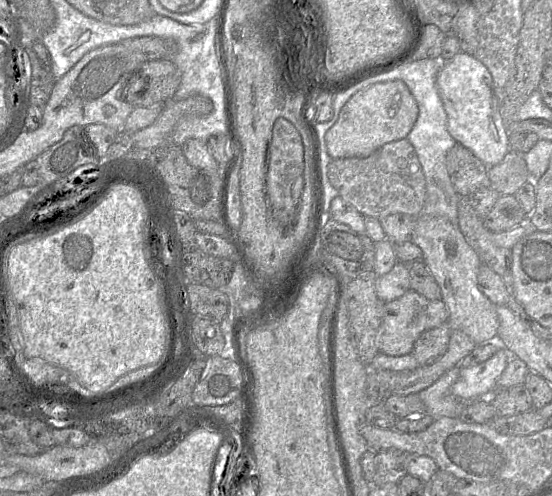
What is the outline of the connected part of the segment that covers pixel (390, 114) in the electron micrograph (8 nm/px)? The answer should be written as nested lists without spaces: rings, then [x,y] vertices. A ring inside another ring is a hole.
[[[400,80],[376,83],[353,95],[343,106],[337,122],[325,136],[332,160],[367,158],[387,143],[406,139],[419,114],[417,102]]]

